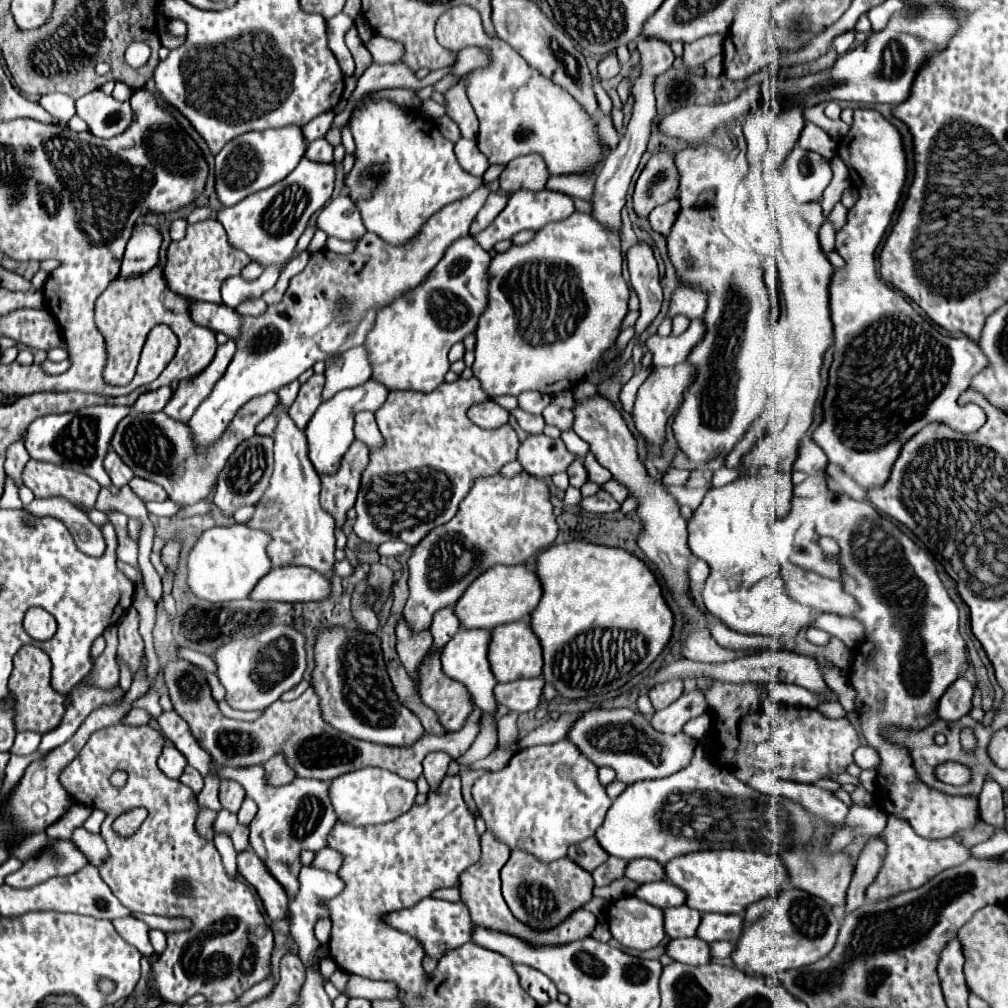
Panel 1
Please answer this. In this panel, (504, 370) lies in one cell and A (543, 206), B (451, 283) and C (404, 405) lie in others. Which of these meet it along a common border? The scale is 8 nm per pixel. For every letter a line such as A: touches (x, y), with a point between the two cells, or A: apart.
A: touches (555, 221)
B: touches (487, 294)
C: touches (481, 386)

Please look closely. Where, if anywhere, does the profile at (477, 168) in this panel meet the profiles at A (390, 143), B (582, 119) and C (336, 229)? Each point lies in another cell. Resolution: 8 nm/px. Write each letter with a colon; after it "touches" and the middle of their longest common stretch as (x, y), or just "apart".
A: touches (461, 165)
B: touches (482, 152)
C: apart

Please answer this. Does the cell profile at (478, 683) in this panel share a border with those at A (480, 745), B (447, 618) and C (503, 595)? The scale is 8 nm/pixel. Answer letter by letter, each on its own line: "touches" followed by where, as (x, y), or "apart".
A: touches (488, 712)
B: touches (450, 639)
C: touches (476, 628)

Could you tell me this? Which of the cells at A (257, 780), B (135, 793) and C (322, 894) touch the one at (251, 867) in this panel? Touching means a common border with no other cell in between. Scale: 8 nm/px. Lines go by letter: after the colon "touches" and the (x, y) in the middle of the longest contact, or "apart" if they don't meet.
A: touches (270, 872)
B: touches (244, 879)
C: touches (288, 909)

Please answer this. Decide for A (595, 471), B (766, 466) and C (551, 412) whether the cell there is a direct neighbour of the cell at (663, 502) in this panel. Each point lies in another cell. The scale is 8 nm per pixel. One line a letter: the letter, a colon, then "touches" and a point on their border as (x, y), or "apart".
A: touches (601, 463)
B: touches (686, 541)
C: touches (573, 418)

